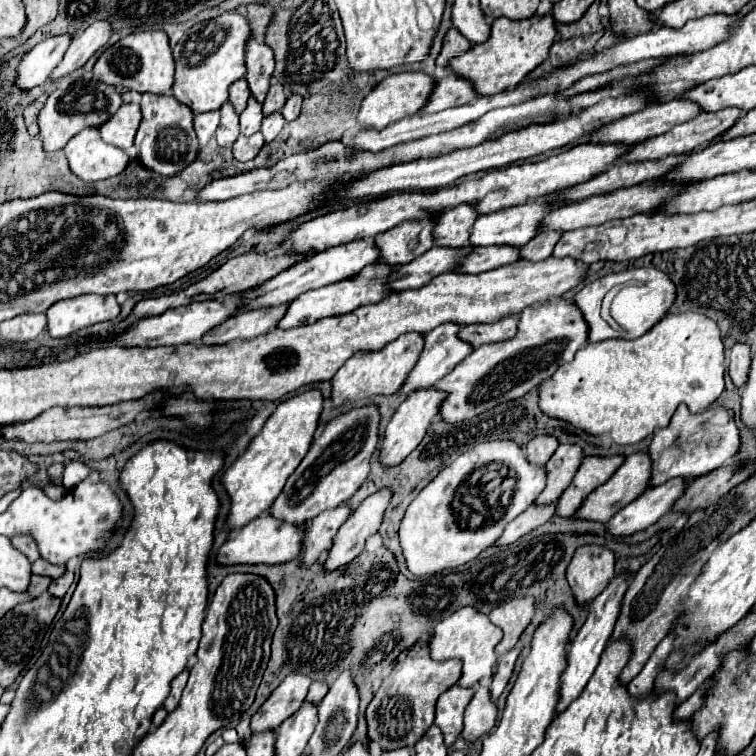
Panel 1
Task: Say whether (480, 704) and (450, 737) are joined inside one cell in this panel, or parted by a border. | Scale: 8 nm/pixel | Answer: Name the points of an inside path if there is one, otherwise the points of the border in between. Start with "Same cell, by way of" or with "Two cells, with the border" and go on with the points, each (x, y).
Two cells, with the border (461, 737), (461, 733), (463, 732), (464, 712), (465, 709), (468, 707), (470, 700), (474, 697), (475, 688)

